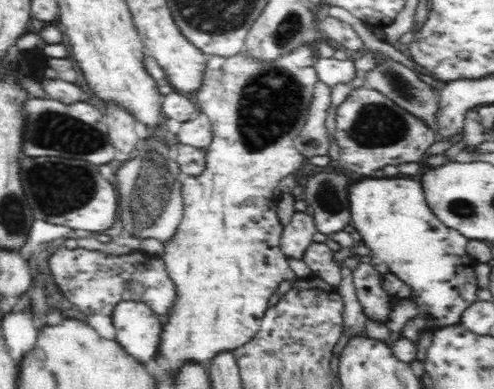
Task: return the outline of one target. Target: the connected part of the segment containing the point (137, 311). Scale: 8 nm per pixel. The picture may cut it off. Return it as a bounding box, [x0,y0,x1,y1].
[112,301,163,363]

